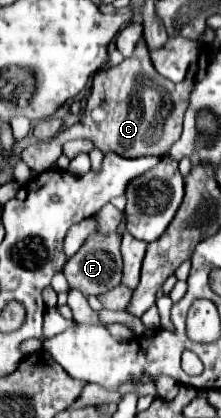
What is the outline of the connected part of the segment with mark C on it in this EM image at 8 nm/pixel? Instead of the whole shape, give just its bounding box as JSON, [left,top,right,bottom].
[23,41,189,173]

